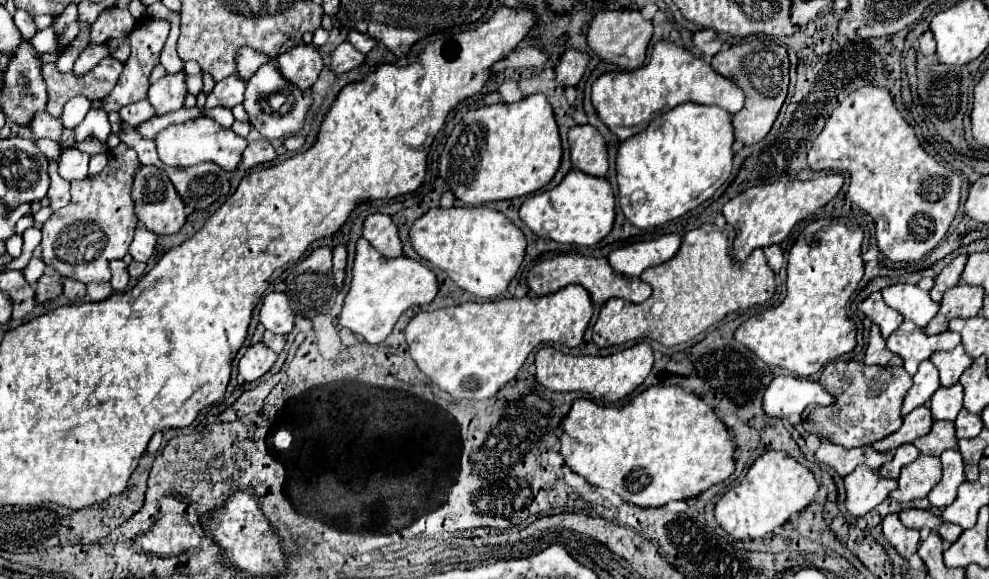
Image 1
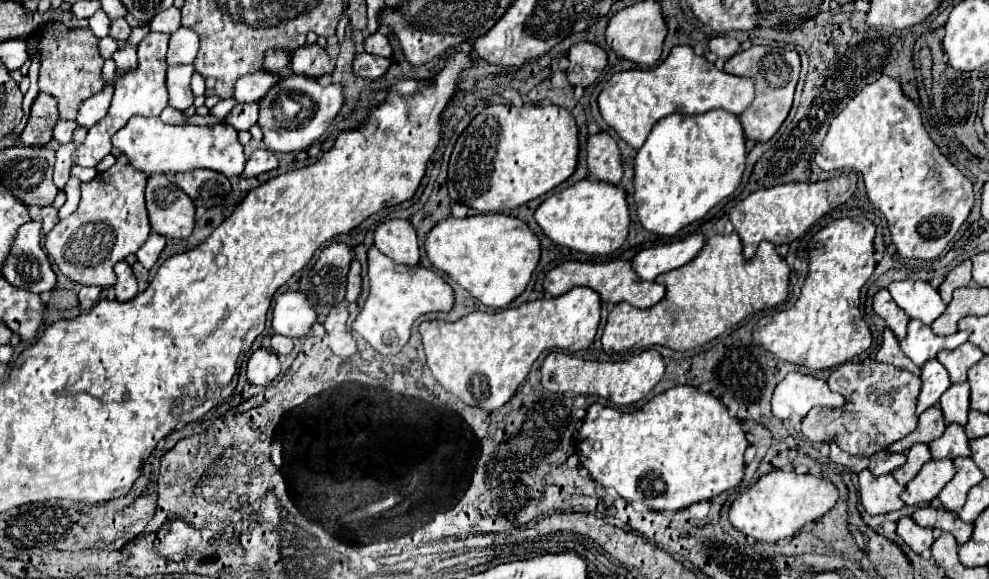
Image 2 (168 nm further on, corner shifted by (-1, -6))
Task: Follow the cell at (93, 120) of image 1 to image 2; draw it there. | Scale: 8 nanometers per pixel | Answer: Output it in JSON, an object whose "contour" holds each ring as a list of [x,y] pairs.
{"contour":[[[134,116],[128,120],[128,124],[118,130],[112,138],[112,144],[122,150],[132,166],[146,176],[154,174],[176,174],[176,172],[190,172],[196,168],[208,168],[226,174],[226,178],[240,176],[244,170],[244,152],[242,144],[238,142],[236,130],[226,124],[216,126],[172,126],[164,124],[160,118],[144,118]]]}

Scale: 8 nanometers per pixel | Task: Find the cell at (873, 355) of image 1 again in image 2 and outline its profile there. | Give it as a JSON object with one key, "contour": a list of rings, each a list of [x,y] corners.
{"contour":[[[890,328],[884,330],[884,344],[878,350],[876,360],[884,362],[884,364],[892,364],[892,366],[902,368],[902,370],[908,370],[912,374],[920,374],[920,368],[914,366],[914,362],[910,358],[906,358],[904,352],[900,350],[900,340],[894,336],[894,332]]]}

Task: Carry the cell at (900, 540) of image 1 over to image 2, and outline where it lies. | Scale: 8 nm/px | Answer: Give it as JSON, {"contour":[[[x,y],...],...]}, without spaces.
{"contour":[[[910,516],[906,518],[900,518],[898,520],[898,536],[916,552],[916,554],[922,554],[924,550],[928,550],[934,542],[934,536],[932,536],[932,528],[922,528],[918,526]]]}

